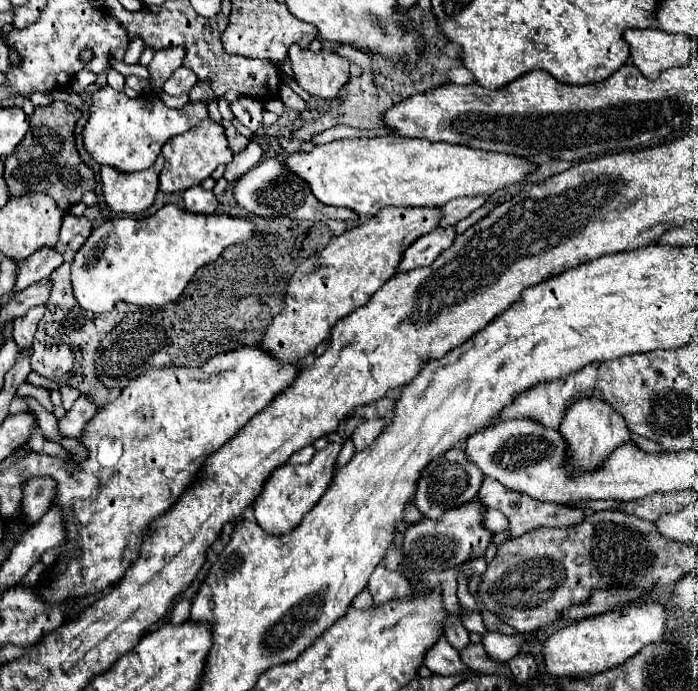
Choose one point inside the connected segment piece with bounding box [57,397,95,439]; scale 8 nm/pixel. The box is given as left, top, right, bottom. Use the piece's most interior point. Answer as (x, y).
(73, 422)

